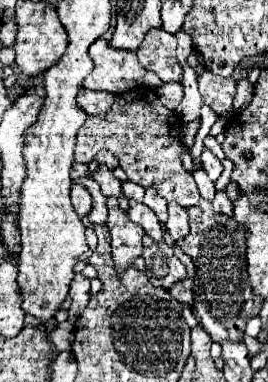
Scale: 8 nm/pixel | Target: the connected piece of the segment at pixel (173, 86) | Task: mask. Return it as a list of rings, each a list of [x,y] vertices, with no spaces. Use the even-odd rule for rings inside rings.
[[[170,82],[170,84],[164,84],[158,88],[158,100],[168,108],[168,110],[176,110],[178,104],[182,102],[182,86],[178,86],[176,82]]]

